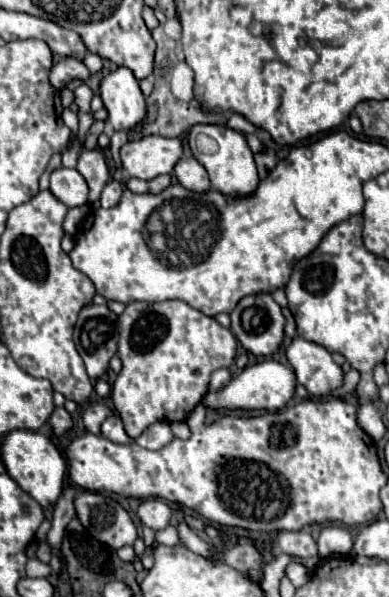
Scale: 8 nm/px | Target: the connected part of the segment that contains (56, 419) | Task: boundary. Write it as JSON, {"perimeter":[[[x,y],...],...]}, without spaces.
{"perimeter":[[[64,407],[54,409],[54,413],[50,417],[50,423],[52,423],[52,429],[54,429],[56,435],[62,435],[72,427],[72,419],[70,419],[70,415],[68,415],[68,411]]]}

